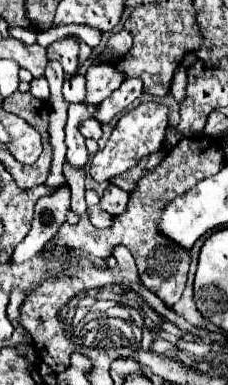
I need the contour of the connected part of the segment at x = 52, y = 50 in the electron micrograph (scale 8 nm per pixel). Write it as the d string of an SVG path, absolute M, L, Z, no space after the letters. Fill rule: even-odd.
M72 38L56 40L54 44L48 46L48 58L58 60L64 66L66 74L76 74L78 64L80 64L78 52L80 52L80 46Z

